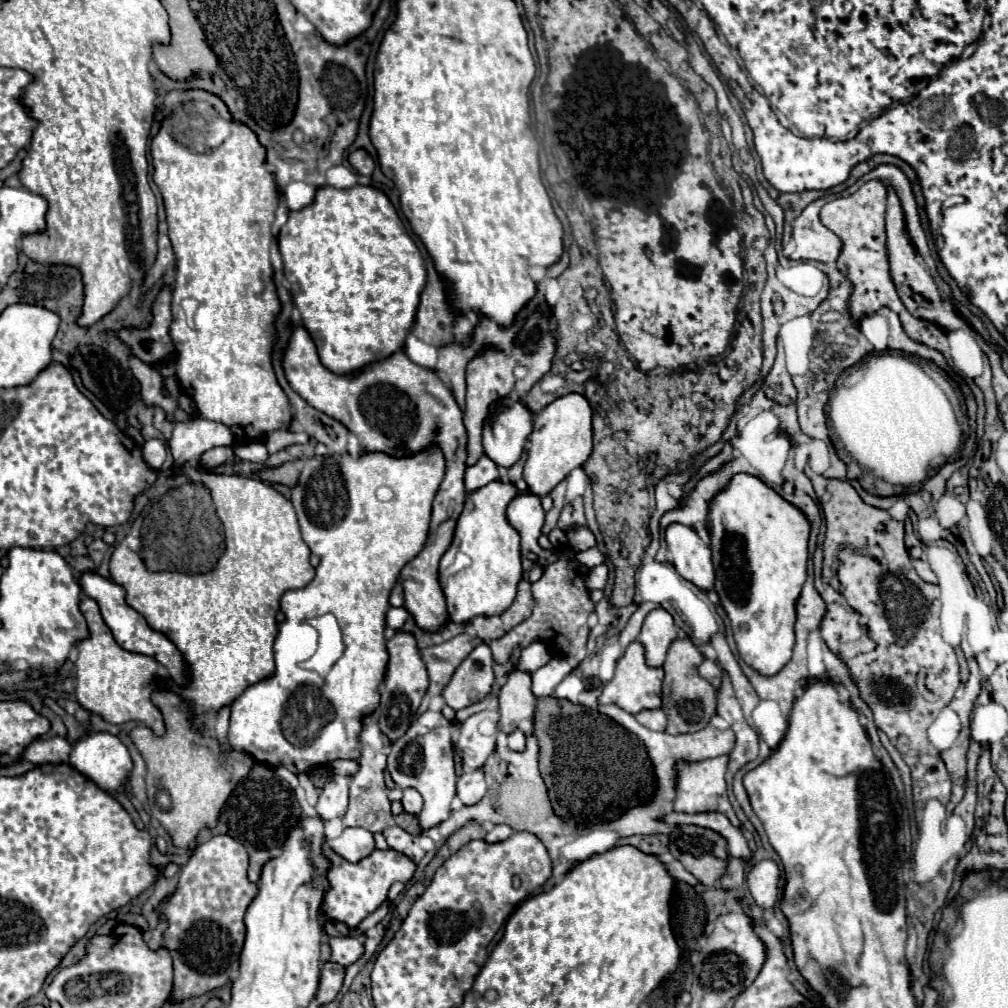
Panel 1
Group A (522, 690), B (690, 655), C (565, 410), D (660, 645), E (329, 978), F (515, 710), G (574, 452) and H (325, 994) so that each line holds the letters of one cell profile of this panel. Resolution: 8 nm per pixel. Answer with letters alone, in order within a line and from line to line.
A F
B
C G
D
E H

